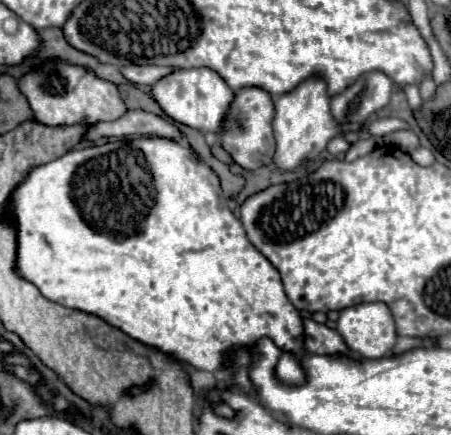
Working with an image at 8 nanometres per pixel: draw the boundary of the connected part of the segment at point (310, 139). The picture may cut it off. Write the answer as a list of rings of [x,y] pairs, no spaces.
[[[311,76],[291,92],[275,98],[277,114],[273,120],[273,132],[277,140],[277,152],[273,162],[279,168],[291,170],[305,160],[315,160],[321,150],[325,150],[327,142],[339,136],[339,128],[335,128],[335,120],[331,120],[329,102],[331,98],[327,96],[327,84],[323,84],[323,78],[319,76]]]

